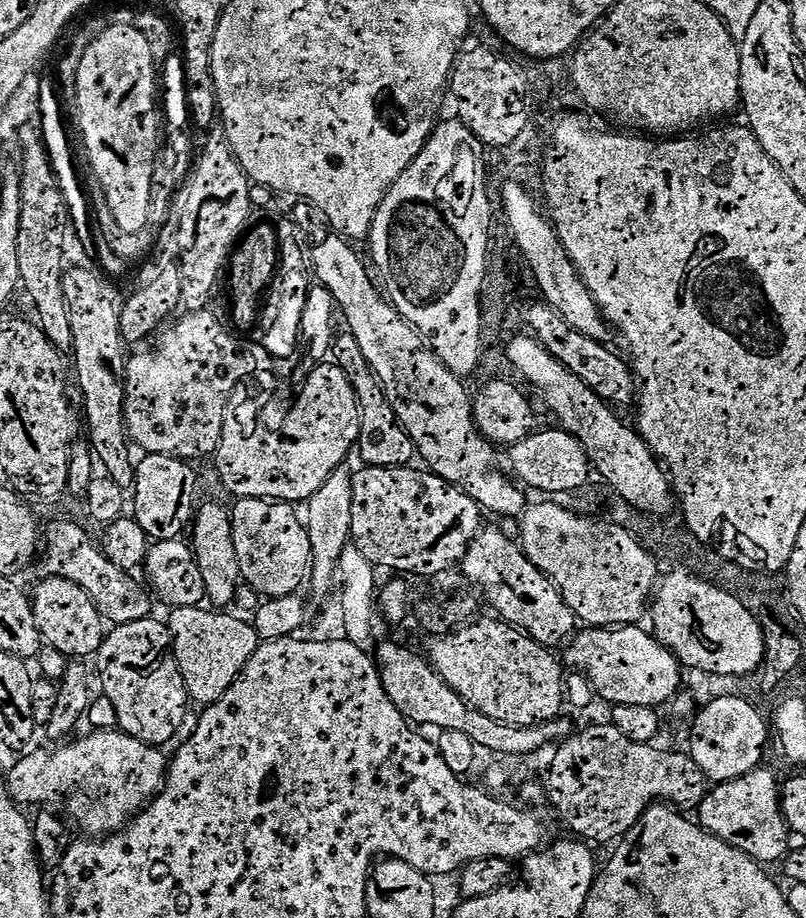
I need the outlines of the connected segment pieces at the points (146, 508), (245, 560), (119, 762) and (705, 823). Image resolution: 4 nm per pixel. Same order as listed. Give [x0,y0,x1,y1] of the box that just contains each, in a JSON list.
[[134,454,198,538],[231,498,312,598],[6,730,170,838],[698,766,790,866]]

